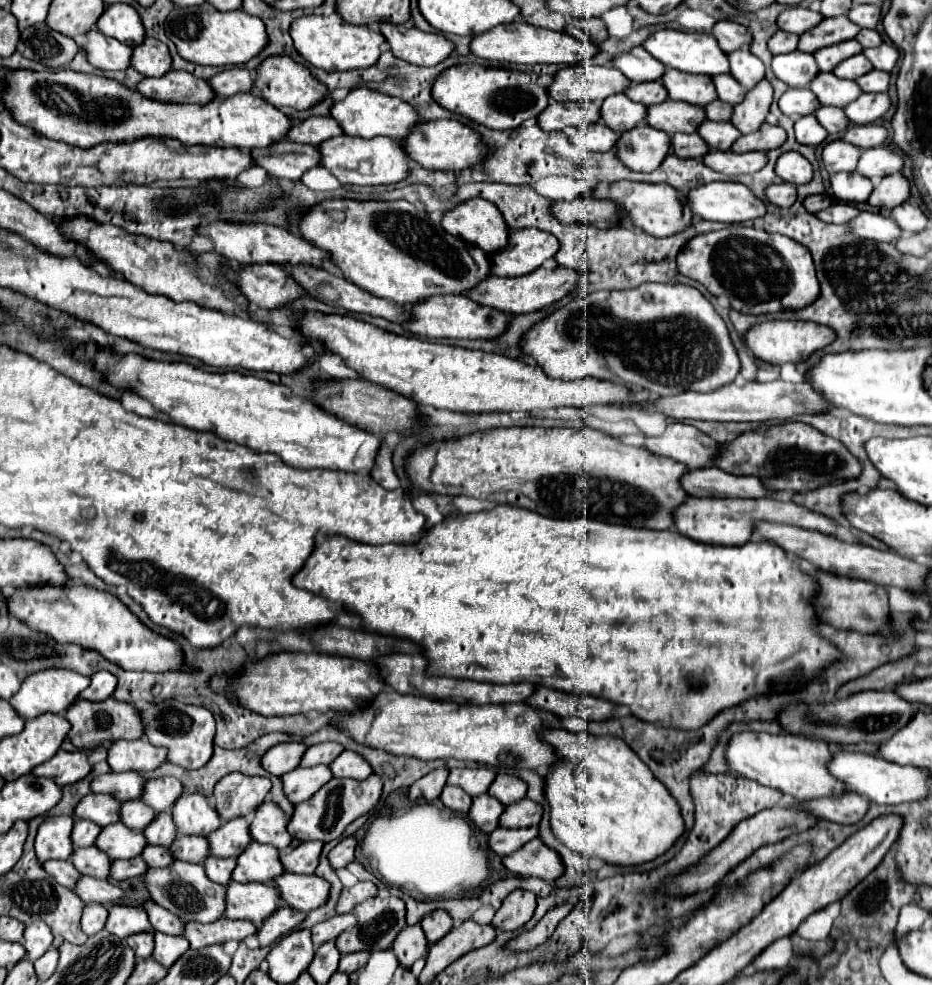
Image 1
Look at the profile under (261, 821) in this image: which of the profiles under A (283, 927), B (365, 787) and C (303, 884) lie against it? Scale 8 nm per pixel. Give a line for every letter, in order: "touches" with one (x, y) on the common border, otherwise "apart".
A: apart
B: touches (287, 830)
C: apart

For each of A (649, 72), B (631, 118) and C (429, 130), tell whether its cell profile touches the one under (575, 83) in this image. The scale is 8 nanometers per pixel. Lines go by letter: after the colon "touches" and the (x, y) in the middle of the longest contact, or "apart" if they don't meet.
A: touches (621, 72)
B: touches (611, 95)
C: apart

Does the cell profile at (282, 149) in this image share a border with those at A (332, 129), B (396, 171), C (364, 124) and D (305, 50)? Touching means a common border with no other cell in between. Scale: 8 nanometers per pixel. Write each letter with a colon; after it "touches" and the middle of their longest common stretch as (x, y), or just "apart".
A: touches (299, 142)
B: touches (319, 154)
C: apart
D: apart

